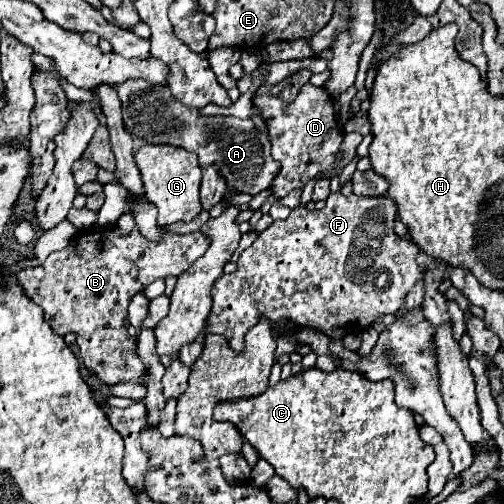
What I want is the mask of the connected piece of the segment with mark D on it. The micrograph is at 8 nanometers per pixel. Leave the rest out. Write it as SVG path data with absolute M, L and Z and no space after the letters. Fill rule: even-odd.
M305 83L293 103L285 103L269 91L261 91L261 95L253 99L253 107L261 113L271 139L271 153L281 163L281 173L277 173L271 183L273 197L283 199L293 189L303 189L311 179L321 177L325 171L335 171L335 163L341 161L343 131L337 123L333 99L323 87Z

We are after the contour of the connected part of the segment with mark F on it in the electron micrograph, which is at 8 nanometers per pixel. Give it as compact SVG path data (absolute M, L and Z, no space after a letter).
M331 193L321 211L293 209L289 219L273 221L269 229L257 235L255 243L247 247L239 261L237 271L221 275L213 285L213 309L207 323L207 333L223 335L235 353L245 349L245 333L261 319L269 319L271 329L291 323L293 329L313 327L331 339L341 339L339 331L351 333L371 327L379 317L393 315L403 305L407 291L423 275L417 265L419 247L409 239L401 239L393 231L397 219L395 203L389 197L345 197Z

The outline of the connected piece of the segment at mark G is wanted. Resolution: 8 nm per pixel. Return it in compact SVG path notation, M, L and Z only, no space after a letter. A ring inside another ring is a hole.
M145 145L135 155L137 167L143 179L143 197L159 209L157 225L165 227L177 221L191 221L201 213L199 185L201 185L201 167L197 153L189 153L181 147L171 145Z

